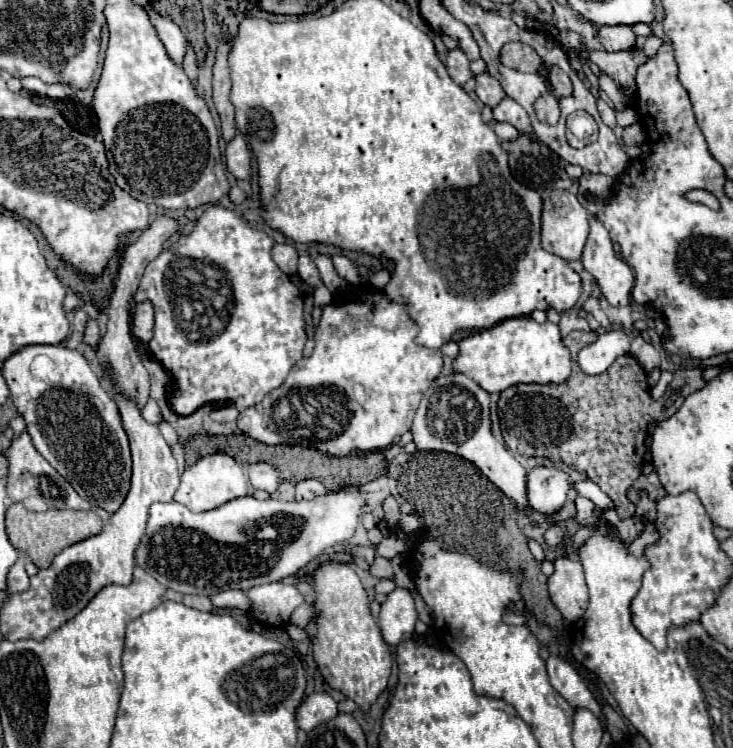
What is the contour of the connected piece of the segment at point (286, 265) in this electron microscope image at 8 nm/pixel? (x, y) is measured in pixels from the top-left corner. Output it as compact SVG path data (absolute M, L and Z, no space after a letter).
M275 242L271 248L271 258L285 274L297 272L297 250L291 244Z

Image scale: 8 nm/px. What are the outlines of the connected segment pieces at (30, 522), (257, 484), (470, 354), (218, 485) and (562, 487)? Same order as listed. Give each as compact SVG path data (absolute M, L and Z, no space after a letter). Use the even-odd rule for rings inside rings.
M11 504L5 514L7 536L11 544L27 554L37 568L49 568L51 560L65 548L73 546L85 538L91 538L103 530L103 520L93 512L81 510L47 510L47 512L29 512L23 504Z
M267 462L249 464L249 478L251 478L253 488L265 490L269 494L273 494L277 490L279 482L281 482L279 470L273 464L267 464Z
M509 318L489 330L481 330L459 342L459 354L453 360L453 370L469 376L485 392L499 394L513 384L561 384L571 374L571 356L563 346L559 326L545 322L537 324L533 318Z
M211 454L183 470L181 484L179 484L173 500L185 504L193 512L205 512L205 510L213 510L233 498L247 496L247 494L249 494L249 480L247 480L241 464L235 458L231 458L229 454Z
M539 466L529 472L527 496L531 508L539 514L551 516L559 512L567 500L569 488L571 488L569 478L555 468Z

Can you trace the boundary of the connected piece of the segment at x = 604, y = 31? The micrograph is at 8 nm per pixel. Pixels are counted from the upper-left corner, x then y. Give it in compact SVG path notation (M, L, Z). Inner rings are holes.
M599 26L599 42L605 52L619 52L635 42L631 26Z

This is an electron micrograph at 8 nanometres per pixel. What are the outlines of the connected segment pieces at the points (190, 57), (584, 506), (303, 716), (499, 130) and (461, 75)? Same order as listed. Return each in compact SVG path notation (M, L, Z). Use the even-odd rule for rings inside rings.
M189 48L189 52L187 52L187 56L185 56L183 70L185 70L187 78L191 80L191 84L195 86L195 84L197 84L197 62L195 62L195 54L191 52L191 48Z
M577 496L575 504L577 504L577 520L579 520L583 526L591 526L591 524L599 522L601 512L595 510L595 504L593 504L589 498Z
M313 692L303 700L303 704L297 708L297 724L301 730L311 732L315 726L333 720L339 714L337 702L329 694Z
M497 122L497 124L495 124L495 134L497 134L501 140L511 140L513 136L517 136L517 130L515 130L511 124L507 124L507 122Z
M459 48L449 50L445 66L447 66L449 76L451 76L459 86L463 86L469 78L473 78L473 74L471 74L471 70L469 70L469 60L467 60L467 56L465 56Z

